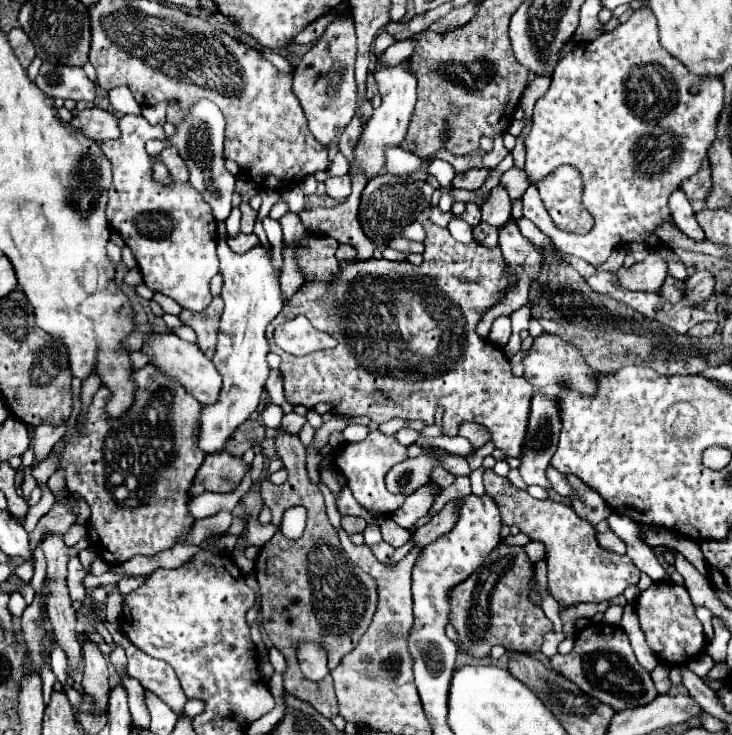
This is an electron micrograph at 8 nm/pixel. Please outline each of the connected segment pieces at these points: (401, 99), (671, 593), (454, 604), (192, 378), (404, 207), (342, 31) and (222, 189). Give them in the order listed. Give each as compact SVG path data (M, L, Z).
M377 63L373 77L379 87L379 95L383 99L381 107L375 109L373 117L367 123L367 129L363 131L359 145L355 149L355 169L367 173L367 177L375 177L383 165L385 165L385 153L383 149L387 145L399 145L407 133L407 125L413 115L413 107L417 101L417 79L415 73L411 71L409 63L399 63L399 65L381 65Z
M671 581L653 583L647 591L643 591L635 601L635 611L639 615L641 629L647 637L649 647L659 655L659 659L665 659L667 665L687 663L699 653L703 653L707 641L703 633L701 621L695 617L695 609L691 603L691 597L685 587L671 585Z
M497 545L479 571L449 591L449 621L459 635L461 653L485 659L495 645L503 645L517 653L537 653L541 649L543 635L551 631L551 621L545 617L543 609L529 599L531 575L533 563L523 547Z
M149 333L147 337L153 337L149 345L145 345L145 353L151 357L151 363L155 363L165 375L179 379L187 391L201 403L201 405L211 405L219 397L221 391L221 375L213 361L205 357L205 353L187 341L181 341L177 335L161 335L161 333Z
M389 173L377 175L363 189L361 207L359 207L359 223L361 223L363 233L375 243L375 247L383 249L383 245L387 241L399 237L403 227L409 225L411 221L415 221L415 215L419 215L427 207L431 207L431 205L423 197L421 189L417 187L417 183L413 179L403 179L403 177L389 175Z
M343 11L339 19L335 19L327 31L315 41L315 45L307 51L301 63L295 69L293 91L299 97L305 115L309 119L311 133L323 143L329 145L333 137L347 127L347 123L355 115L355 101L357 101L357 83L355 83L355 23L351 11Z
M199 99L191 105L189 113L175 127L175 133L167 139L167 147L175 147L177 153L189 167L189 183L203 195L211 205L217 221L225 221L231 213L231 195L235 189L235 175L225 167L223 157L223 139L225 139L225 119L215 103L209 99Z

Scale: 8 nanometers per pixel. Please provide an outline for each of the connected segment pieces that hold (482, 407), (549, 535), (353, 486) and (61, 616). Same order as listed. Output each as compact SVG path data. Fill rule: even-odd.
M423 221L423 227L427 239L421 265L393 263L387 259L347 261L343 263L335 283L305 283L267 325L271 351L281 357L279 369L285 399L291 405L305 405L309 409L321 401L331 401L337 403L337 411L347 417L365 415L377 423L399 417L405 421L419 419L427 425L435 423L435 409L437 405L443 405L443 435L455 437L459 425L465 421L487 425L495 447L507 457L517 457L521 455L525 439L533 387L523 377L513 377L505 353L475 333L483 313L499 301L501 293L517 283L517 275L509 271L499 245L485 247L477 241L459 243L447 229L437 227L431 221ZM297 315L305 315L319 331L333 335L339 345L335 349L313 351L307 357L287 355L276 345L273 331Z
M487 469L483 475L485 491L495 499L503 525L517 525L521 533L529 539L541 541L545 545L547 559L547 585L551 595L559 601L561 609L579 605L579 603L601 603L623 595L629 585L637 585L641 571L627 555L615 555L605 551L597 543L597 533L587 519L575 515L571 505L555 501L539 501L527 491L517 489L505 477Z
M379 429L371 431L365 441L361 443L345 443L337 449L335 453L335 465L339 471L347 477L347 487L353 491L355 499L359 501L361 507L365 507L371 513L381 513L381 515L391 515L395 509L399 509L405 501L405 495L391 495L387 487L383 485L383 479L387 471L395 465L407 459L407 447L399 445L397 439L391 435L383 435Z
M47 535L43 539L43 553L47 559L47 613L49 613L49 621L55 629L55 637L57 643L63 647L63 651L67 653L67 659L71 663L71 667L77 667L81 661L81 645L77 643L77 631L75 631L75 611L71 607L71 597L69 597L69 589L67 589L67 561L71 555L77 555L81 550L90 546L88 537L83 538L83 545L74 545L67 547L63 543L63 535Z

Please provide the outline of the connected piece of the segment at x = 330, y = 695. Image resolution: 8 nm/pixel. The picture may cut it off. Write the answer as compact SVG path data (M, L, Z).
M279 429L277 453L285 463L289 481L283 485L272 484L268 479L262 481L260 491L263 501L271 509L273 525L277 529L281 527L283 513L295 505L307 509L307 527L303 537L295 541L277 531L273 539L260 549L255 563L255 577L263 595L263 627L273 645L285 655L289 663L289 669L283 675L287 693L303 699L305 703L311 703L311 707L315 707L323 717L331 719L337 715L333 679L327 675L321 681L307 681L299 671L295 643L303 639L323 643L329 653L329 669L335 669L343 655L351 653L367 631L377 607L377 587L371 575L361 573L355 563L341 557L343 549L335 527L327 519L323 495L319 487L309 481L305 467L305 447L301 445L299 437Z

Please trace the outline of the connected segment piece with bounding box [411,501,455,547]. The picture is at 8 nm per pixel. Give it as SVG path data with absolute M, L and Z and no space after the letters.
M449 501L427 525L419 527L413 535L411 541L415 545L429 545L431 541L443 537L447 531L451 531L451 527L455 527L455 501Z

